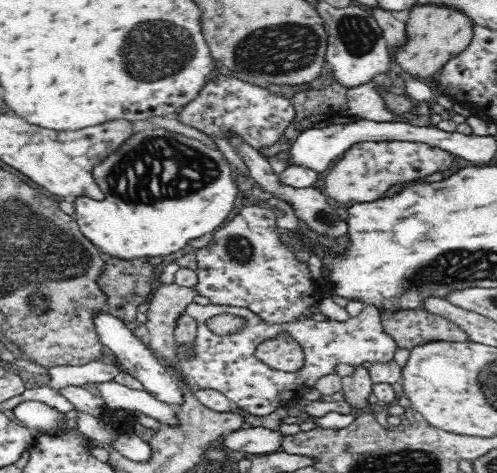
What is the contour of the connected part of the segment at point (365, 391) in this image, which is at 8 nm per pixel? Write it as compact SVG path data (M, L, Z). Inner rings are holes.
M355 366L357 371L348 378L342 378L342 392L344 401L352 406L356 413L367 410L370 405L369 396L373 394L374 385L371 383L368 370Z

